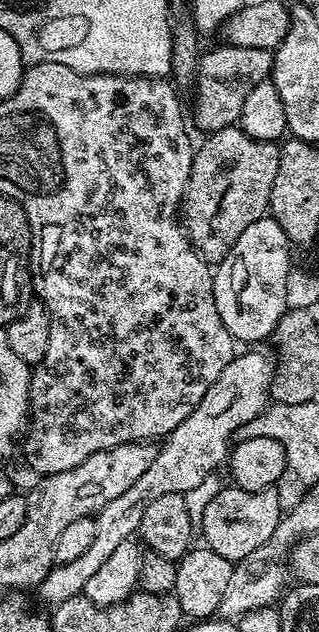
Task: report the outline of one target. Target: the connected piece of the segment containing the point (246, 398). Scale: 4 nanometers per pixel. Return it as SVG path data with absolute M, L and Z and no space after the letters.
M247 350L238 353L220 377L205 392L201 402L174 428L170 436L158 445L153 466L125 490L125 494L113 498L94 517L97 534L93 534L93 542L73 562L55 564L39 583L37 595L43 604L54 606L61 602L69 602L69 598L83 595L85 582L93 578L93 574L109 559L109 554L121 546L121 542L132 539L141 526L141 514L145 514L145 506L153 502L153 498L161 498L161 494L181 492L191 494L199 487L207 476L228 457L231 441L229 434L234 435L245 422L252 421L257 414L264 411L270 401L272 378L275 376L275 360L259 350Z

